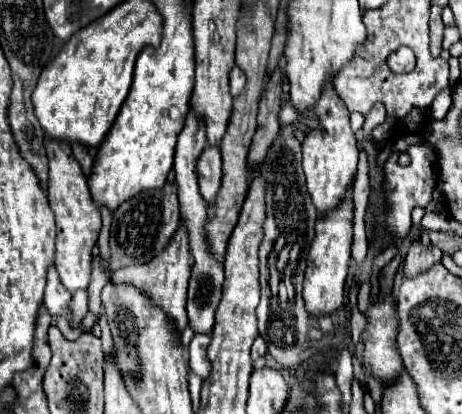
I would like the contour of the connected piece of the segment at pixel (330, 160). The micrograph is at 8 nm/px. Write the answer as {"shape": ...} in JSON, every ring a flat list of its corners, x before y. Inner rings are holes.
{"shape":[[327,81,327,85,323,85,323,97,319,97,313,113,321,121,321,127,311,129,303,141,303,171,307,177,307,191,319,215,323,215,341,203,341,197,353,183,359,159,357,159,357,139,349,125,349,113,343,101,335,97,333,81]]}

